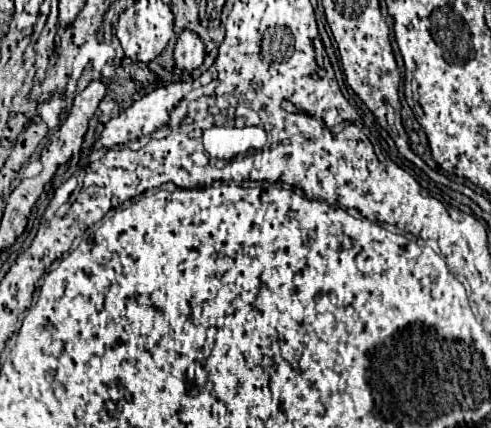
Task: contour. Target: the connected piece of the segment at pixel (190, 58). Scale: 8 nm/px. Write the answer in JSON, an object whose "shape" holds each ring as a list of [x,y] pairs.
{"shape":[[[184,30],[178,36],[176,48],[174,48],[174,62],[176,62],[176,66],[180,70],[192,72],[192,70],[202,66],[204,56],[206,56],[206,48],[204,48],[202,38],[198,34],[194,34],[192,30]]]}

